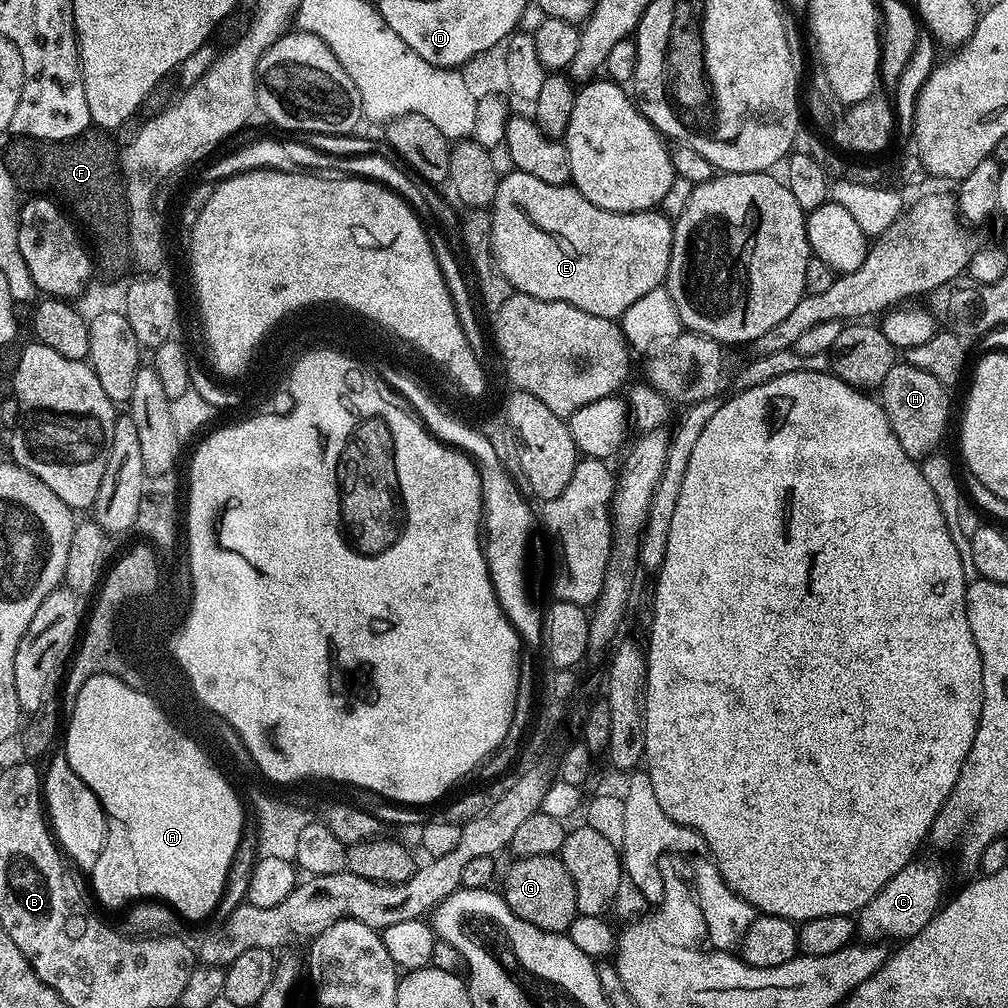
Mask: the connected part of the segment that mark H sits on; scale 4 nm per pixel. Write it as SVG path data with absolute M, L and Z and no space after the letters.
M907 362L893 364L890 374L880 383L878 403L890 422L890 430L894 430L894 438L898 438L911 460L923 461L939 449L936 447L944 440L948 415L952 412L948 396L949 389L940 384L934 374L926 374L926 370L918 370L918 366Z

